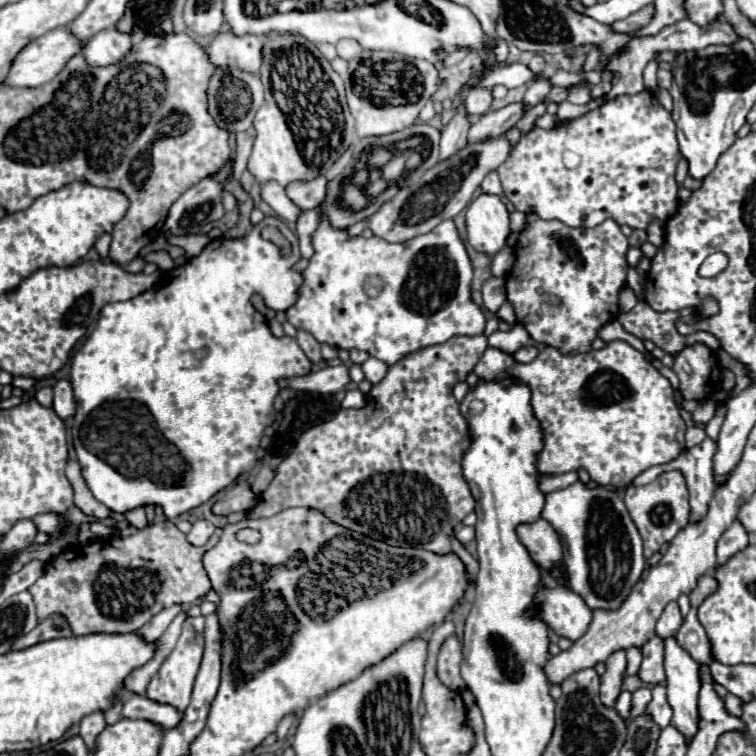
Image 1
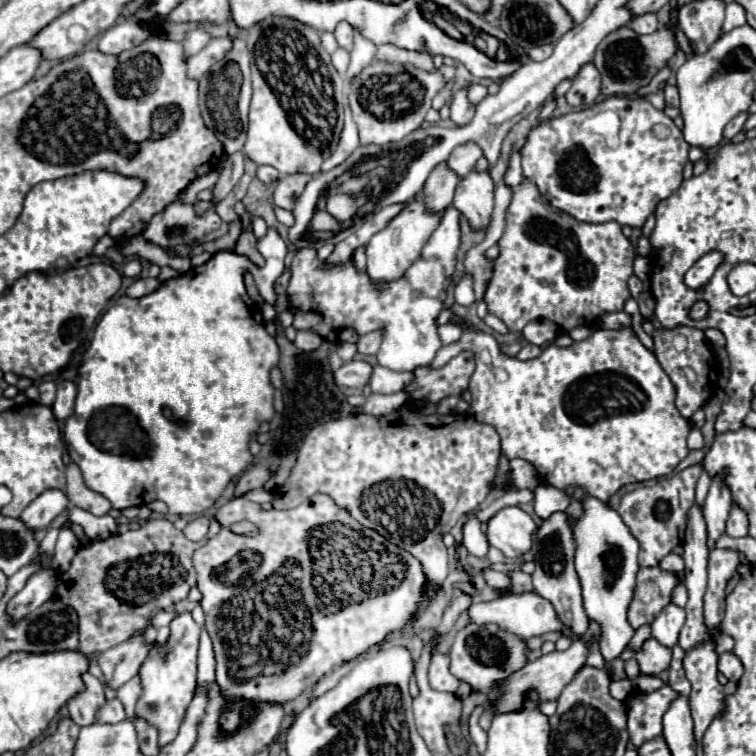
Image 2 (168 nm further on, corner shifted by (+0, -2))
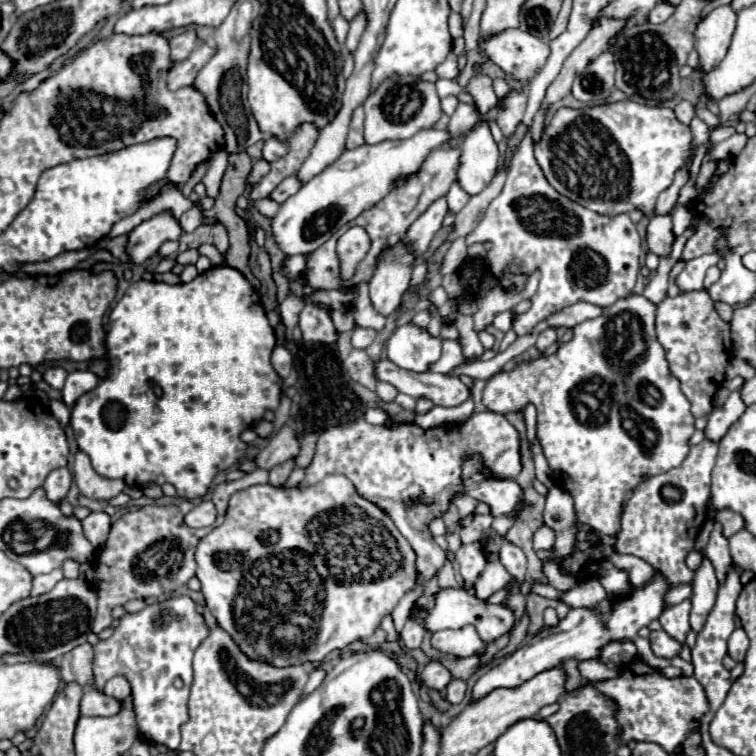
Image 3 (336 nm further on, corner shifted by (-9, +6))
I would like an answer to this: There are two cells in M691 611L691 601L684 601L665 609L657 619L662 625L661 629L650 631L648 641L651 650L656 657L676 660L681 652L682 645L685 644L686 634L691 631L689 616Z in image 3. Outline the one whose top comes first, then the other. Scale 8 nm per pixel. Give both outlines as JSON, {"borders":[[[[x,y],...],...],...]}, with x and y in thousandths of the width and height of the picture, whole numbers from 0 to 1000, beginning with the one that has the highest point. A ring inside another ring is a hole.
{"borders":[[[[905,792],[905,795],[886,802],[885,806],[880,806],[869,820],[876,827],[874,832],[878,832],[886,843],[890,843],[901,852],[906,852],[907,839],[914,835],[913,808],[914,795]]],[[[870,832],[870,835],[858,833],[856,844],[868,869],[877,869],[877,872],[884,873],[897,872],[897,865],[901,862],[903,852],[886,843],[878,832]]]]}

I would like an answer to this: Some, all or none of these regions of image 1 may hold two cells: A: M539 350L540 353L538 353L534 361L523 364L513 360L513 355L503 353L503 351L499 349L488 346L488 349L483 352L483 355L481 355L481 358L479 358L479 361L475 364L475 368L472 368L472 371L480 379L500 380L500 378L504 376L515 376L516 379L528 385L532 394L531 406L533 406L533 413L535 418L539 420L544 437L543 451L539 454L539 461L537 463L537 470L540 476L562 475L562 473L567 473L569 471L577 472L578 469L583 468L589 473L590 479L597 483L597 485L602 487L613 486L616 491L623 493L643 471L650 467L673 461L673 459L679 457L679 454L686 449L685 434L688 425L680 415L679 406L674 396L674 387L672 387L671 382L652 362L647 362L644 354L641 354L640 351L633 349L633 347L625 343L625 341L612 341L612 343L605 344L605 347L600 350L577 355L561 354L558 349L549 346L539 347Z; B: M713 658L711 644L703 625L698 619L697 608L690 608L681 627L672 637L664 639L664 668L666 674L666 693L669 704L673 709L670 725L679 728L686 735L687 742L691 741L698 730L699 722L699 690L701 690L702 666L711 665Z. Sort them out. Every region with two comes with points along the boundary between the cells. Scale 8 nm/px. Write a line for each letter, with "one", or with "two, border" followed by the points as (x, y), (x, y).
A: one
B: two, border (674, 636), (687, 651), (702, 665)

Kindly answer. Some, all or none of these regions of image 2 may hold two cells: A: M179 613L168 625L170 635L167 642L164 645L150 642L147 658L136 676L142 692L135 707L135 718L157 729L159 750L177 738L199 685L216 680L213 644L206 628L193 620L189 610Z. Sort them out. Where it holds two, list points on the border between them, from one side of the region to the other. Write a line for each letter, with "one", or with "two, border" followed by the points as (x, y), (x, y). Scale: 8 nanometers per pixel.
A: two, border (203, 627), (199, 633), (197, 649), (196, 681), (199, 684)

